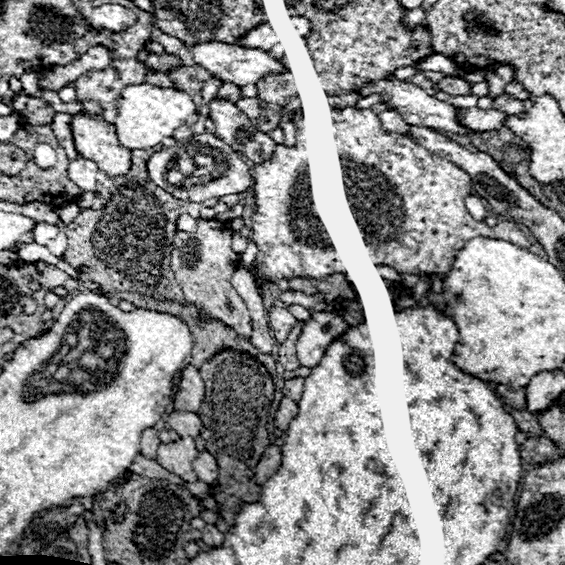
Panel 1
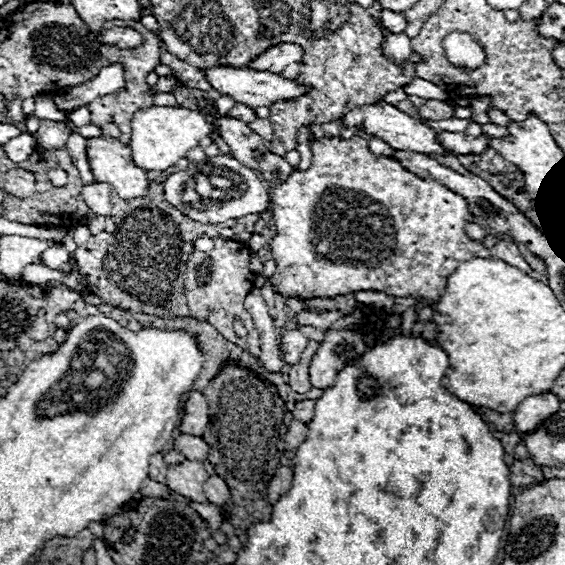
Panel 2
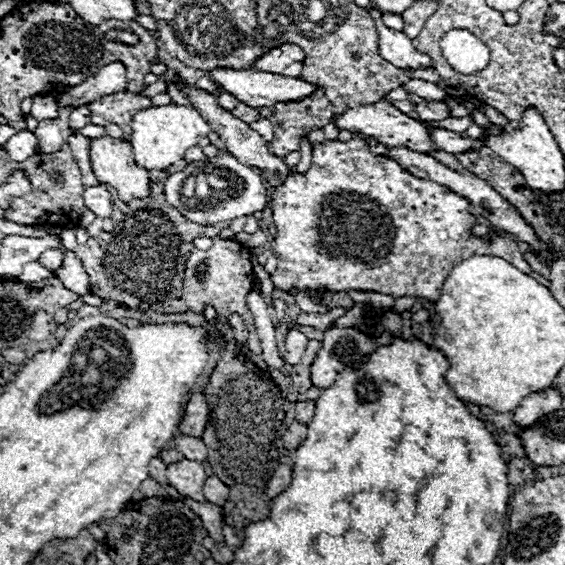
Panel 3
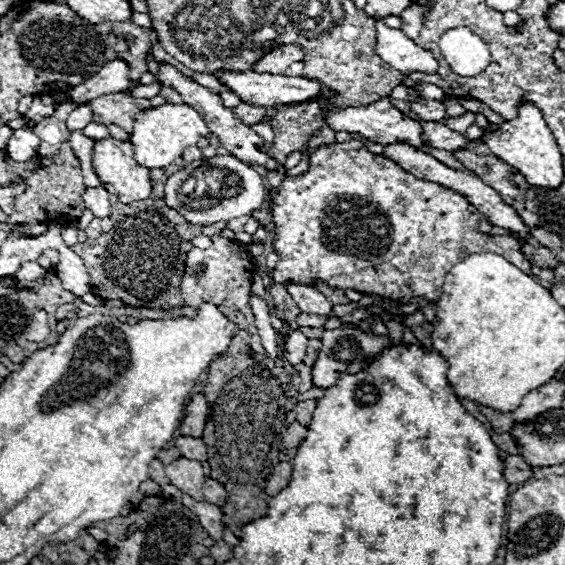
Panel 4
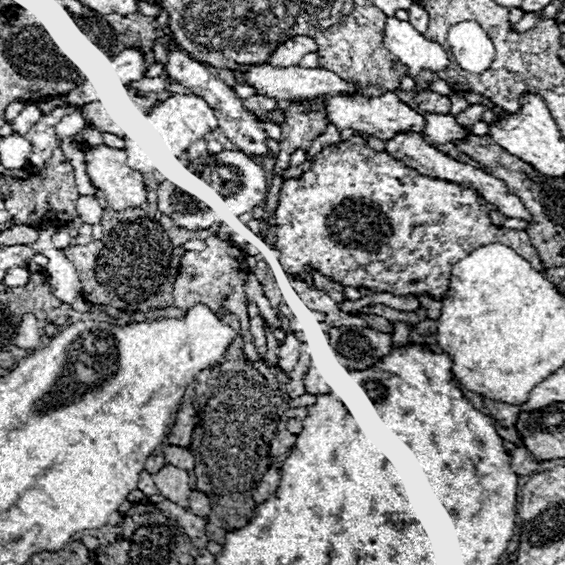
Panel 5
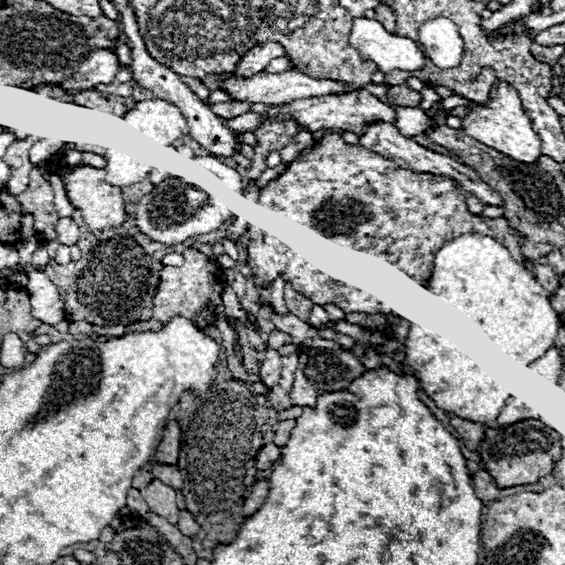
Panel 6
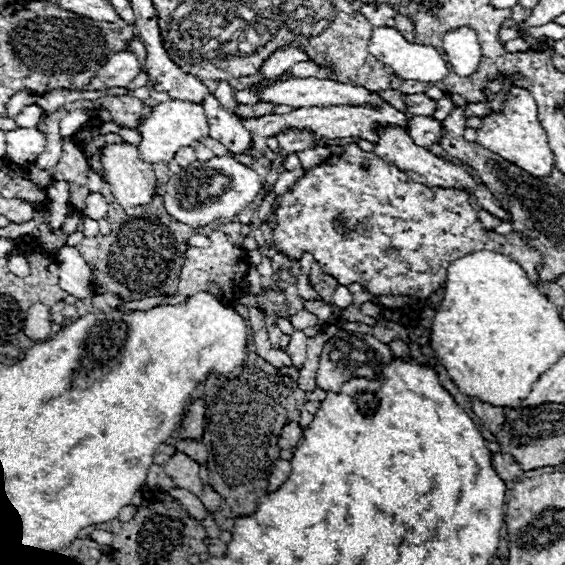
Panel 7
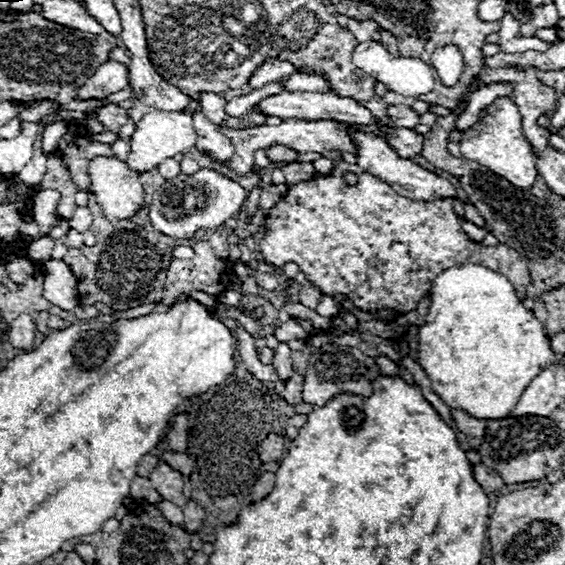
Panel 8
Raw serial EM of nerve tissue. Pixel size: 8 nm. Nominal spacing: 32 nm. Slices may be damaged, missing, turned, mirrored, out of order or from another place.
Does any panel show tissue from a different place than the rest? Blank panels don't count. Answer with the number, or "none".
none

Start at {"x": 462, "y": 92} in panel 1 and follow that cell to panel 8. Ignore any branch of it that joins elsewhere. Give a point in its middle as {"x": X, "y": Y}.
{"x": 403, "y": 117}

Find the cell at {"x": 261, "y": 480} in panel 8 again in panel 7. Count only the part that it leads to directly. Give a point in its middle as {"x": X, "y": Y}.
{"x": 282, "y": 471}

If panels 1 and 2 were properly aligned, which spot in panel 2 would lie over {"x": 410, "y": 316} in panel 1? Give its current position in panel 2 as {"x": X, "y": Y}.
{"x": 400, "y": 341}

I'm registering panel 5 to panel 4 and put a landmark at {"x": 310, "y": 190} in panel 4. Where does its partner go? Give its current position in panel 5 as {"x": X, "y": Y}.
{"x": 312, "y": 189}

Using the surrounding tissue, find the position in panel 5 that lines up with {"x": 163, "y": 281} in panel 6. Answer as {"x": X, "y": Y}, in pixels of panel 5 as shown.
{"x": 183, "y": 265}

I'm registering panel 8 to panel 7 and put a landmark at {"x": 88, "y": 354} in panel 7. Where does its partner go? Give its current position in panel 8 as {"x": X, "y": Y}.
{"x": 73, "y": 365}

